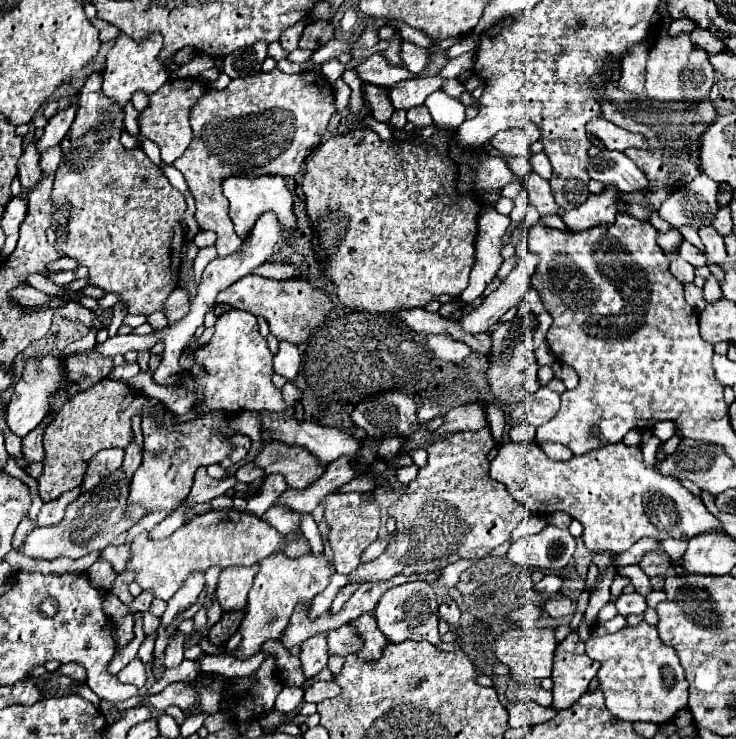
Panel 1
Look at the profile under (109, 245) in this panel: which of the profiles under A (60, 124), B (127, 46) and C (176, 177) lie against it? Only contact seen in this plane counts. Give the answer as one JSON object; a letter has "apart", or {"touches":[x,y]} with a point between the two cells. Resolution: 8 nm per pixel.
{"A":{"touches":[72,122]},"B":{"touches":[105,93]},"C":{"touches":[169,181]}}

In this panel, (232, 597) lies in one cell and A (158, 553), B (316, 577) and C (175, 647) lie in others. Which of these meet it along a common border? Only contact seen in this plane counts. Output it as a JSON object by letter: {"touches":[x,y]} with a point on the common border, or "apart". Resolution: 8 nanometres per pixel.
{"A":{"touches":[240,565]},"B":{"touches":[251,585]},"C":"apart"}

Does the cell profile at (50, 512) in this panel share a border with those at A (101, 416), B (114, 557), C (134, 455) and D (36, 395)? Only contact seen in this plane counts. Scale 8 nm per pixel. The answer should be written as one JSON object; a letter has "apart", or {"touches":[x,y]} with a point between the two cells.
{"A":{"touches":[61,493]},"B":"apart","C":"apart","D":"apart"}

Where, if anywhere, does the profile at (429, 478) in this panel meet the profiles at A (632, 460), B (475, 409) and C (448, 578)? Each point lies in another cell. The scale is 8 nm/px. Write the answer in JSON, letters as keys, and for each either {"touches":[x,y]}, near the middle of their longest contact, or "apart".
{"A":{"touches":[507,491]},"B":{"touches":[462,430]},"C":{"touches":[456,561]}}

